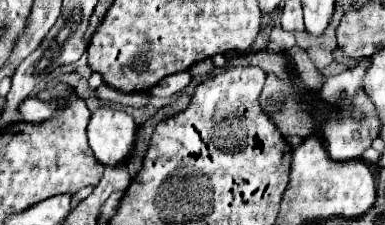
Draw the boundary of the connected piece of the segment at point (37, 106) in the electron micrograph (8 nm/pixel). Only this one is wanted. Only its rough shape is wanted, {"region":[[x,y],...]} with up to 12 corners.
{"region":[[28,97],[20,105],[24,121],[44,121],[54,107],[38,97]]}

